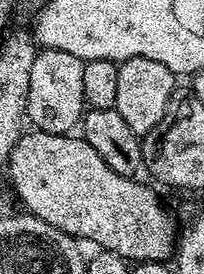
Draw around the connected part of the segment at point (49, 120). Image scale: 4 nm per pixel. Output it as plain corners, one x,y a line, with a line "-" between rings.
43,49
36,54
33,69
29,69
26,117
34,130
66,135
80,126
85,110
81,89
83,65
84,60
73,57
73,53

